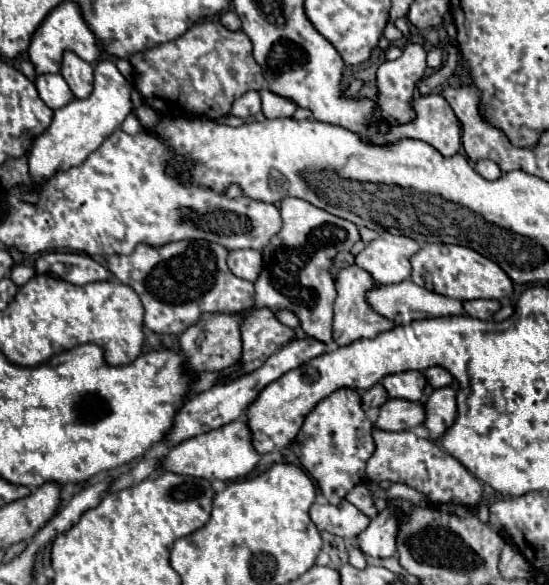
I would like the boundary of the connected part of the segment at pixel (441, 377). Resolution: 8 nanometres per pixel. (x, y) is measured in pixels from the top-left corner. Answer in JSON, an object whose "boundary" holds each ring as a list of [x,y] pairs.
{"boundary":[[[430,367],[424,371],[428,383],[434,387],[434,389],[440,389],[440,387],[448,387],[452,385],[454,377],[444,369],[444,367]]]}

